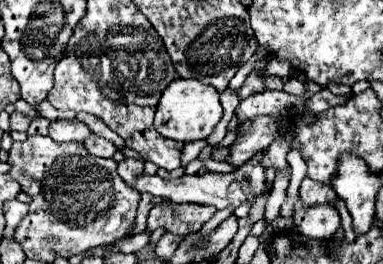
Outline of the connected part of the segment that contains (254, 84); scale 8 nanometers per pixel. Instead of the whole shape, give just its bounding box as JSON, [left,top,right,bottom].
[239,59,283,99]

